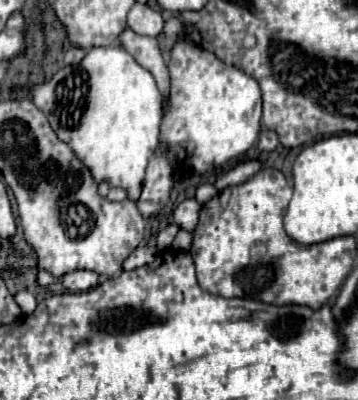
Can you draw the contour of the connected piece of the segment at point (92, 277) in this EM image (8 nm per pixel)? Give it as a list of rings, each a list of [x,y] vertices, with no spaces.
[[[76,270],[62,278],[62,284],[68,292],[84,292],[98,286],[98,282],[100,282],[100,276],[92,270]]]

